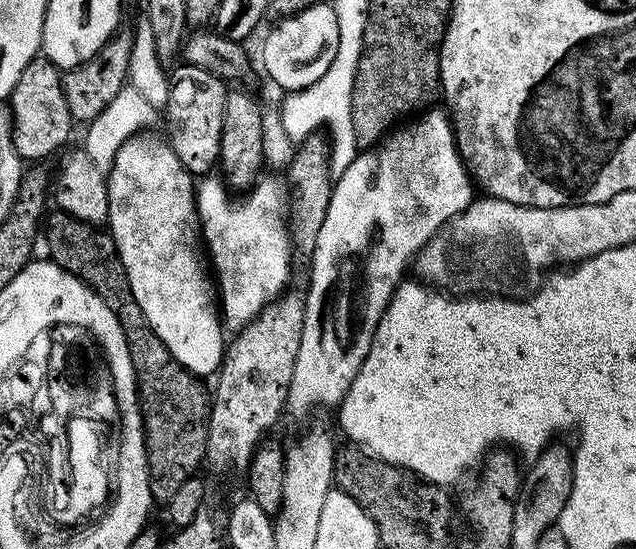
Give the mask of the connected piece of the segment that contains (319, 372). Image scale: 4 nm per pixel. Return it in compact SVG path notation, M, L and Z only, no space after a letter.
M423 112L417 119L406 123L411 123L411 125L403 124L401 127L395 128L377 147L371 147L359 152L355 156L354 161L348 163L346 170L337 174L336 180L333 182L330 190L328 211L324 215L324 223L320 223L320 235L316 235L316 247L308 257L308 261L310 261L310 290L304 293L306 310L304 311L304 323L302 324L302 334L300 335L300 347L296 355L296 363L292 371L292 383L290 384L288 399L286 400L289 412L294 412L298 417L308 416L317 405L331 405L331 407L341 405L344 395L352 387L352 379L356 379L356 375L372 347L372 339L376 335L376 327L380 323L382 316L385 315L386 308L390 305L391 297L394 296L395 291L397 291L399 285L404 280L402 272L411 268L418 252L441 231L444 225L447 225L456 214L462 213L470 206L472 200L472 194L470 194L472 178L466 172L466 166L463 165L461 157L458 156L458 147L454 144L454 131L449 116L445 112L434 112Z

